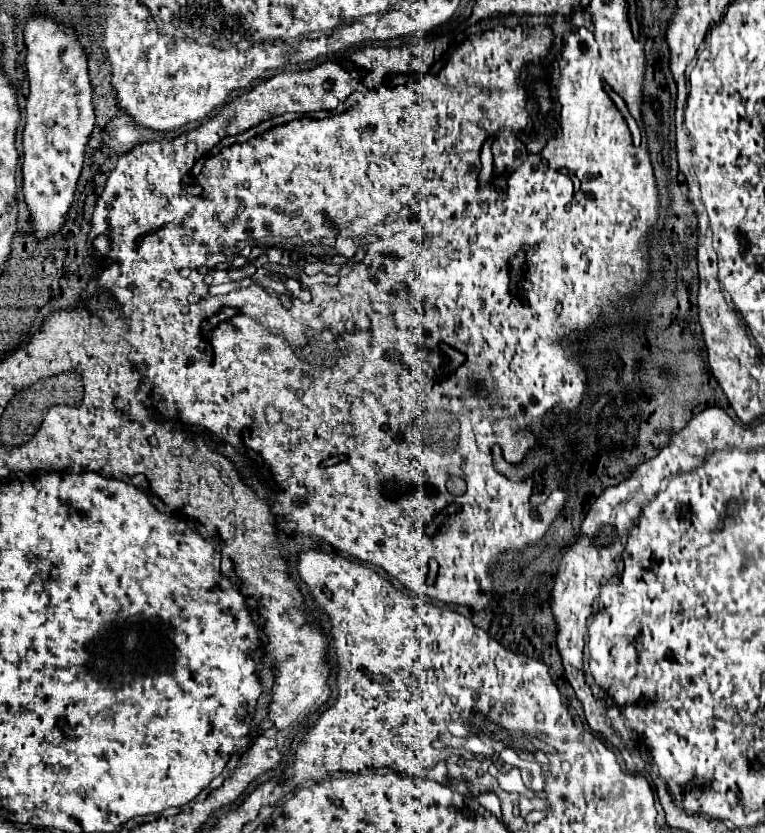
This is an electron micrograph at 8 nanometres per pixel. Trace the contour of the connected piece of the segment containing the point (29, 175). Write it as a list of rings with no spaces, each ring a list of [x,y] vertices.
[[[33,16],[25,26],[27,44],[27,76],[29,76],[29,96],[25,106],[25,130],[23,130],[23,194],[31,214],[31,236],[35,242],[43,242],[59,232],[65,224],[65,216],[73,202],[73,192],[83,166],[83,152],[89,134],[95,124],[93,104],[91,104],[91,84],[87,74],[87,56],[77,42],[73,30],[51,22],[47,16]]]

